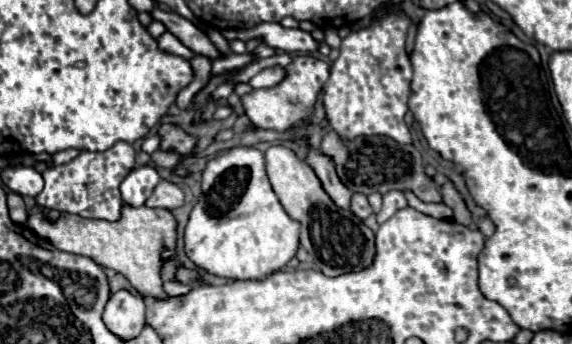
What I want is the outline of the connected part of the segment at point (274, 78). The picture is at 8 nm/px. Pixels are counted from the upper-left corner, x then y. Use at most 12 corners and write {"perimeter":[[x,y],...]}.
{"perimeter":[[283,66],[265,68],[251,78],[253,88],[273,88],[285,80]]}

